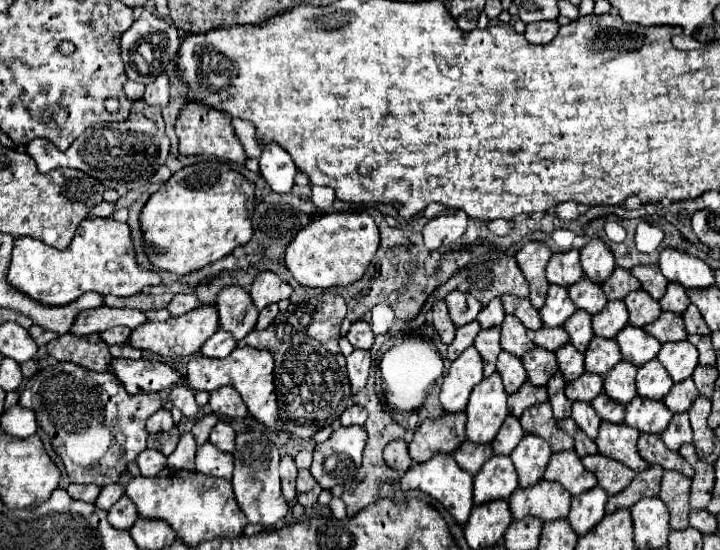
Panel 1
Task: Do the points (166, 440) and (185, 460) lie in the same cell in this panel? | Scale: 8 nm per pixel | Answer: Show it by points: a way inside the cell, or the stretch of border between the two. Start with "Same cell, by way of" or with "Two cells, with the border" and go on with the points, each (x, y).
Two cells, with the border (167, 456), (170, 456), (174, 452), (174, 449), (177, 447), (178, 439), (181, 433)

